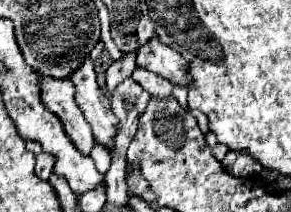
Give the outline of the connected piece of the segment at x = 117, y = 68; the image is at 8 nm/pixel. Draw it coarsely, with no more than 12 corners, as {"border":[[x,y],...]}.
{"border":[[135,53],[113,61],[105,73],[107,91],[131,77]]}

